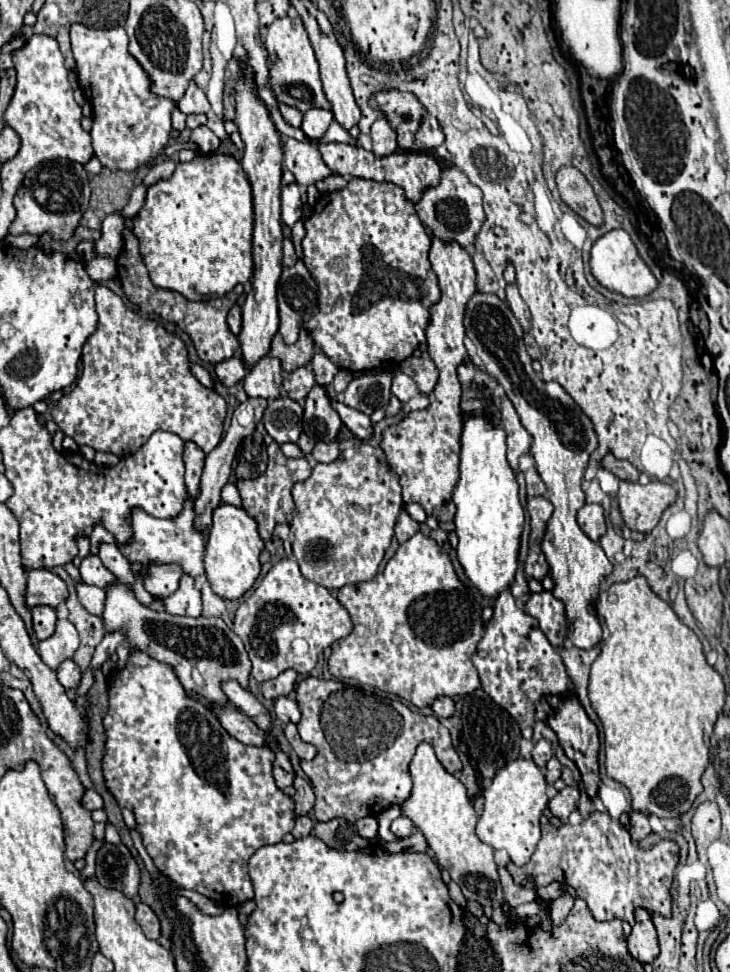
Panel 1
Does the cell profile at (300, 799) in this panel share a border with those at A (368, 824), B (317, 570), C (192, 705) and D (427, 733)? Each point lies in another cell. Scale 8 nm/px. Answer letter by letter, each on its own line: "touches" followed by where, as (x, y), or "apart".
A: apart
B: apart
C: touches (293, 807)
D: touches (313, 795)

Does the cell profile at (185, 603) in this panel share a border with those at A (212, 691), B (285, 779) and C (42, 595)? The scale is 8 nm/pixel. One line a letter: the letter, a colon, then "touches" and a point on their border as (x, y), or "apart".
A: touches (182, 615)
B: apart
C: apart

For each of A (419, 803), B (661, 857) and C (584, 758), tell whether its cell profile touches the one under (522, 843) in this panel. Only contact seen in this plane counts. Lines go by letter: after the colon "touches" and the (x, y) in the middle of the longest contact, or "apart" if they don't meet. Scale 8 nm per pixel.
A: touches (479, 837)
B: touches (533, 852)
C: apart

